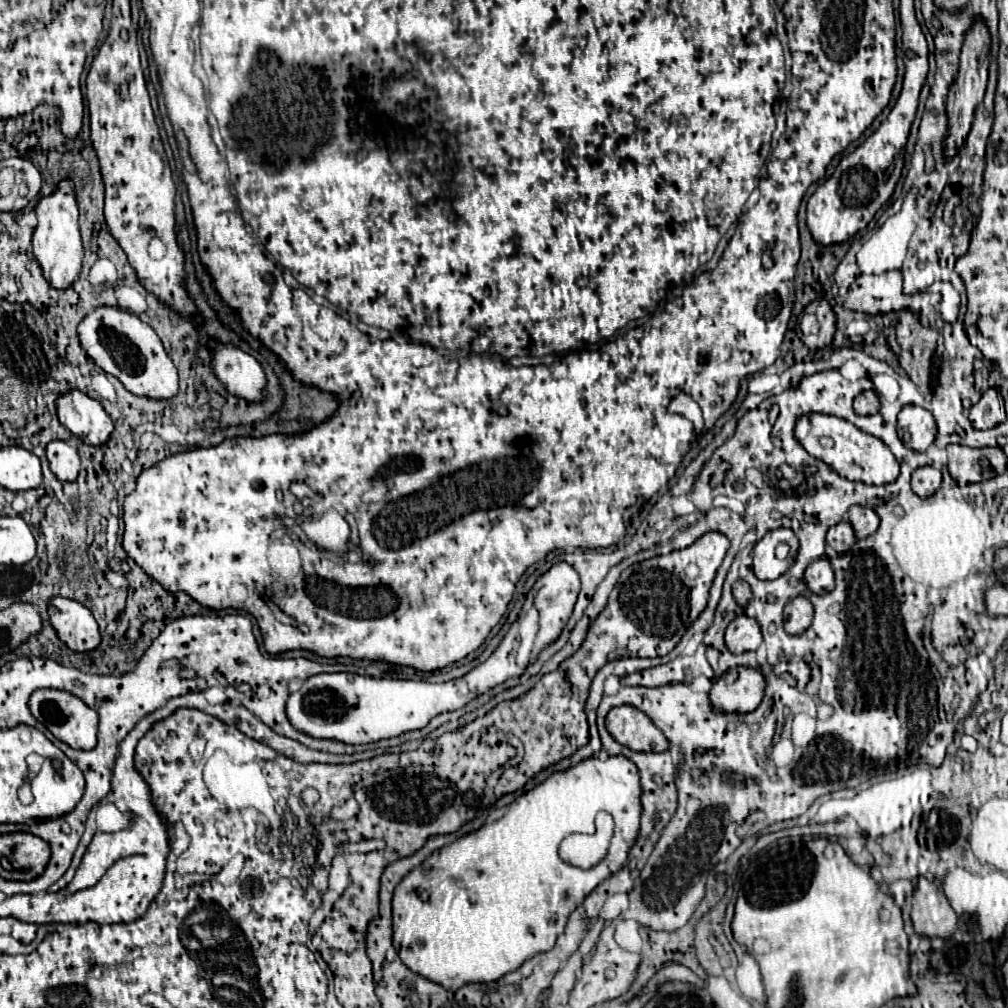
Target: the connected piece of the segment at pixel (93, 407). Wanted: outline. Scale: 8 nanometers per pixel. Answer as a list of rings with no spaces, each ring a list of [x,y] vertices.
[[[78,389],[62,393],[56,401],[56,409],[60,423],[66,425],[84,443],[102,445],[108,441],[114,429],[114,423],[100,401],[88,397]]]

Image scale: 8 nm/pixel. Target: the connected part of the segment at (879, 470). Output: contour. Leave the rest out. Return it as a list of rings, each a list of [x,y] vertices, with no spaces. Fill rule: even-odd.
[[[808,413],[808,415],[798,417],[794,435],[812,457],[824,461],[838,475],[850,481],[862,481],[868,485],[886,485],[898,479],[900,465],[896,457],[890,453],[890,449],[880,439],[860,431],[856,425],[852,425],[846,419],[824,415],[824,413]],[[822,439],[832,439],[832,441],[822,441]]]

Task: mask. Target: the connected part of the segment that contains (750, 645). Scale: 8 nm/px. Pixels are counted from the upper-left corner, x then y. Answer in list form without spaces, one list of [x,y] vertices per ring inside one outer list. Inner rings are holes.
[[[738,615],[728,627],[726,627],[726,647],[732,653],[744,653],[744,651],[756,651],[762,643],[762,633],[758,621],[748,615]]]

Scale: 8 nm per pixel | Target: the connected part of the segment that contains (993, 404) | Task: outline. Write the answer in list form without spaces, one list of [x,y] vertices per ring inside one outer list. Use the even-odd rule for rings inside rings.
[[[986,393],[970,409],[970,421],[976,429],[990,429],[1006,419],[1004,401],[986,401]]]

